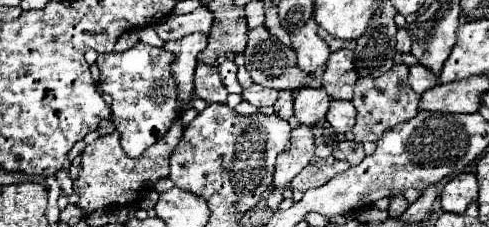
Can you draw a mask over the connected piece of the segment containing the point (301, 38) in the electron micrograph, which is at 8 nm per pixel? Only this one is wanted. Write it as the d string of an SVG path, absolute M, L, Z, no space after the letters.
M314 16L298 30L294 30L290 34L292 40L292 48L298 52L298 66L304 72L316 72L318 68L322 68L330 56L330 48L326 46L326 42L322 38L318 38L316 34L316 20Z

